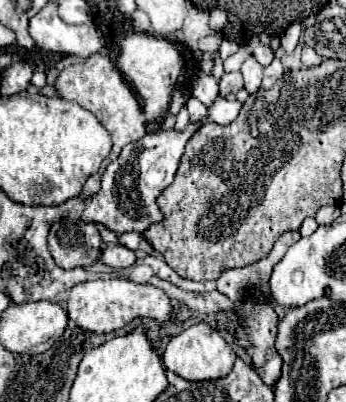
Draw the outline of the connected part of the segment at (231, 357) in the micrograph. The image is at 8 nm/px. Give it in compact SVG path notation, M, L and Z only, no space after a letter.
M205 322L195 324L191 328L183 330L181 334L177 334L175 338L171 338L165 352L163 352L165 368L179 374L185 380L191 380L191 382L195 382L195 380L217 380L217 378L227 376L233 368L235 358L237 358L235 352L221 338L221 334Z

